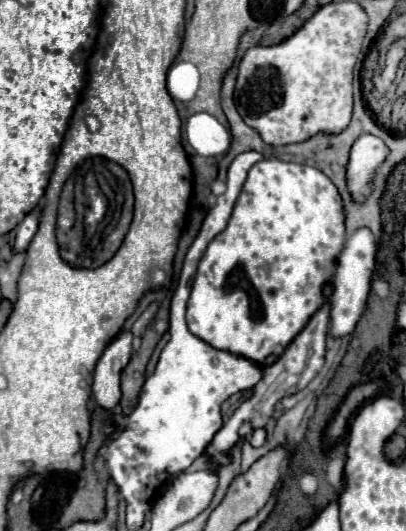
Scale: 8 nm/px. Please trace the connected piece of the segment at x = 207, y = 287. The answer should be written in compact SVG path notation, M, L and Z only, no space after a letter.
M275 158L257 162L249 170L225 230L211 240L199 262L187 302L189 330L213 348L251 358L259 368L271 366L327 300L323 288L335 278L335 260L343 250L343 242L343 198L321 170Z

